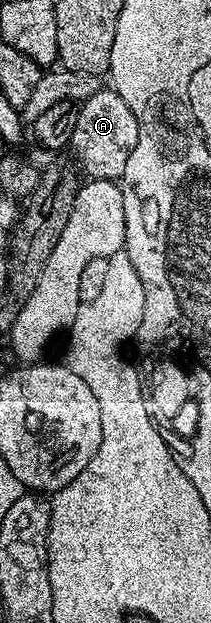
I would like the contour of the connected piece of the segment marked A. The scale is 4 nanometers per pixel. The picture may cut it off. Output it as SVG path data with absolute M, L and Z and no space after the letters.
M96 91L78 106L75 133L71 137L69 147L86 180L120 180L123 169L127 169L127 157L131 157L131 149L135 149L138 141L139 121L135 121L135 113L131 113L127 101L123 101L117 91Z

